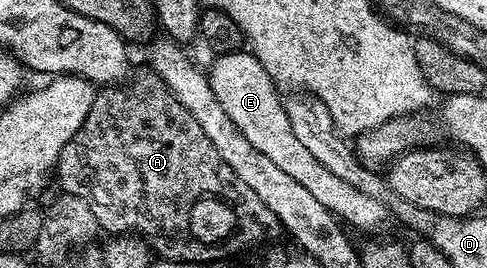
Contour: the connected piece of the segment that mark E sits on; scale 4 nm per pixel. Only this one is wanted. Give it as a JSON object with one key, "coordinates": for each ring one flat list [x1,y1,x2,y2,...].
{"coordinates":[[243,49,217,56,206,76,217,101,224,108,224,113,227,113,236,127,244,133,244,137,248,138,260,153,271,158,288,177,300,182,320,205,337,216,341,222,352,229,354,227,362,231,374,231,389,221,390,214,386,204,362,193,355,186,329,172,301,144,292,132,285,102,281,94,276,93,274,80,253,52]]}

